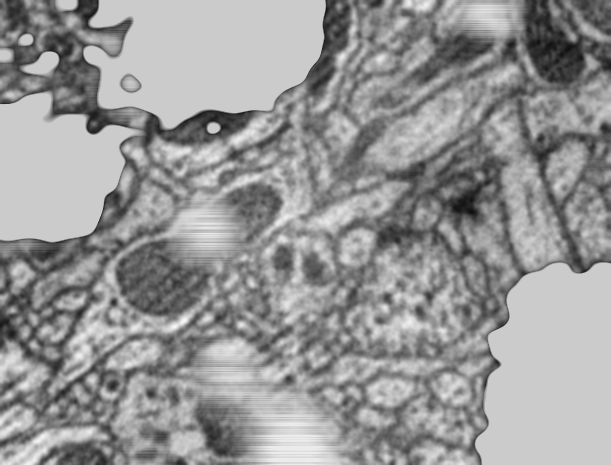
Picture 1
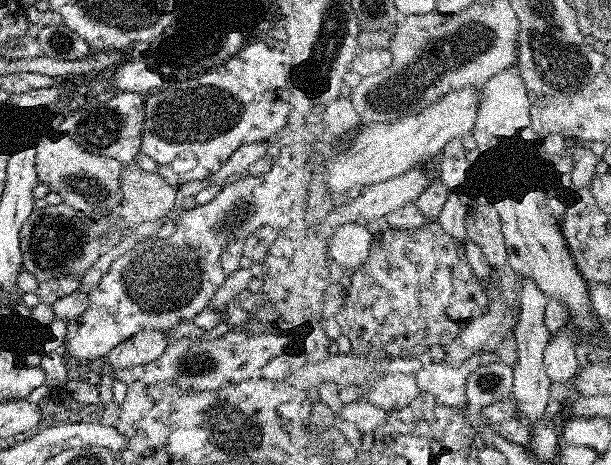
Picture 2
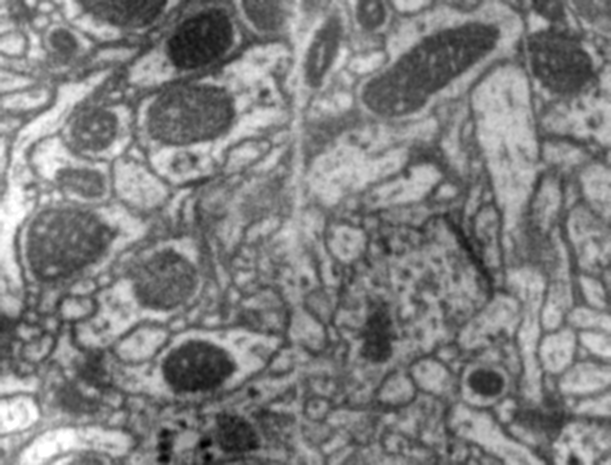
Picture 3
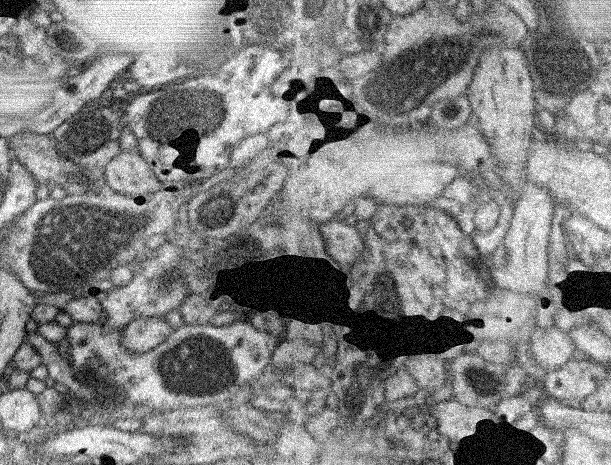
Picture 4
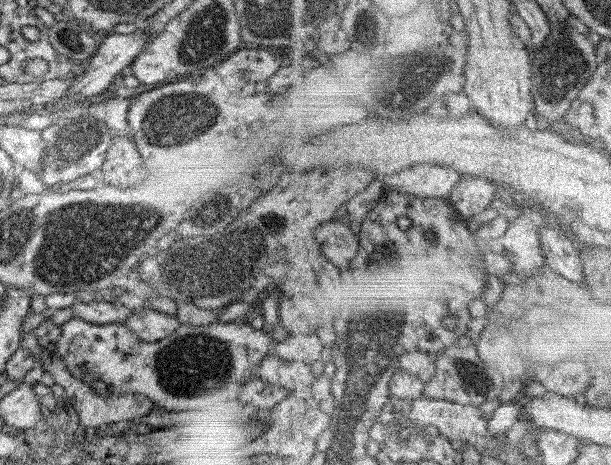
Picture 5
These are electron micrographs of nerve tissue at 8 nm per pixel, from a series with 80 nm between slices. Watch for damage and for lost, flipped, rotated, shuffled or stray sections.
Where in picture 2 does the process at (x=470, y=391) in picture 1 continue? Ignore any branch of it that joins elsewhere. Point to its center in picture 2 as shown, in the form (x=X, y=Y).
(x=445, y=383)

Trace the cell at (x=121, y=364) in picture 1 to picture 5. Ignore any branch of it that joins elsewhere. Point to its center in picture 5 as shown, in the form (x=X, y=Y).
(x=148, y=325)

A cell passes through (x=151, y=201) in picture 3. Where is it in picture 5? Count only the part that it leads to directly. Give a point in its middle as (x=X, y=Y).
(x=123, y=167)

